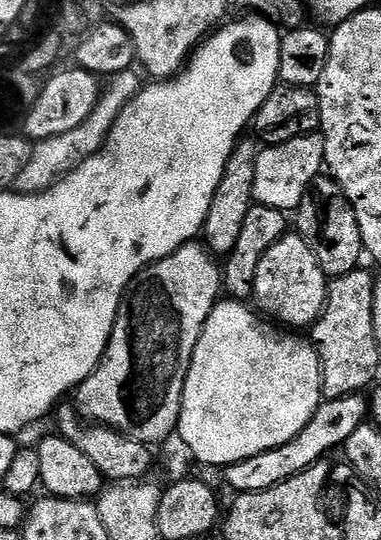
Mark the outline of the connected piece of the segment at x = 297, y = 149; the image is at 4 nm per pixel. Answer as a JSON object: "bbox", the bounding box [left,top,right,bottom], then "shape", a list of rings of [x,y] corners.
{"bbox":[254,133,325,213],"shape":[[[320,133],[301,135],[287,143],[259,150],[254,202],[287,213],[297,212],[298,206],[304,201],[306,191],[314,184],[315,179],[323,174],[325,162],[324,137]]]}

